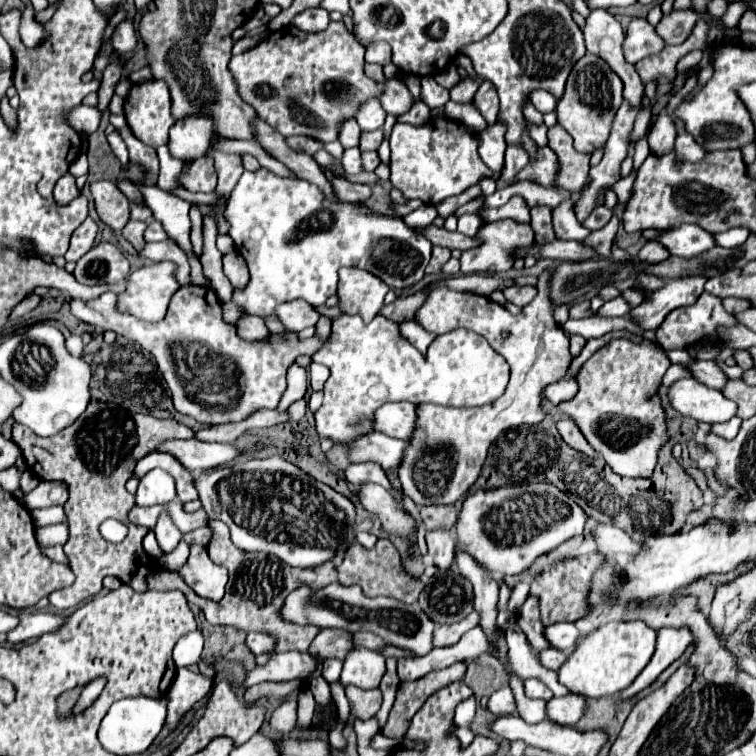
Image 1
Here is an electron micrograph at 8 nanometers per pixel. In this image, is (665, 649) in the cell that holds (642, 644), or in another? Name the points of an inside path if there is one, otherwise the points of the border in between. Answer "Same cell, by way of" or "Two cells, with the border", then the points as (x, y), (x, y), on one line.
Two cells, with the border (619, 694), (630, 687), (630, 684), (634, 682), (638, 674), (642, 673), (642, 670), (652, 659), (655, 652), (657, 631)

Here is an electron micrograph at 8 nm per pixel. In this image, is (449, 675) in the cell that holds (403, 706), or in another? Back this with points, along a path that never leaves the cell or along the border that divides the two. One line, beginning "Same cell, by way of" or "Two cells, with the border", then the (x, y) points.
Same cell, by way of (421, 686)

